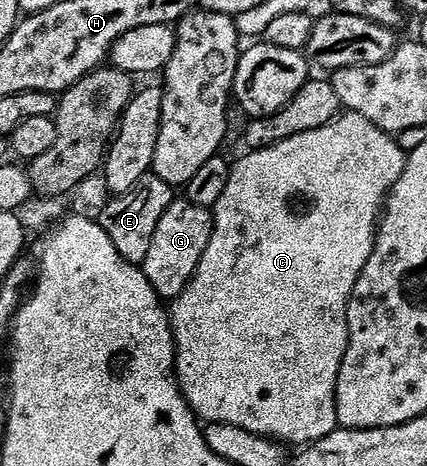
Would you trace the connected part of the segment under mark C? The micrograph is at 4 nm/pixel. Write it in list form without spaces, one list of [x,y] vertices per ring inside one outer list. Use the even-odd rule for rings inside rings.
[[[346,111],[340,112],[339,116],[325,127],[317,127],[317,131],[305,131],[301,135],[293,135],[293,139],[285,139],[264,149],[252,149],[244,154],[239,162],[236,160],[232,164],[229,183],[225,186],[221,199],[217,199],[215,204],[213,210],[215,222],[209,247],[205,247],[205,255],[201,255],[201,263],[197,263],[197,271],[185,287],[185,291],[181,291],[181,295],[174,298],[169,305],[171,334],[175,337],[175,380],[179,383],[183,398],[189,403],[189,407],[200,422],[229,423],[233,427],[245,427],[245,431],[253,431],[257,435],[286,443],[288,446],[291,444],[299,445],[295,447],[310,447],[316,441],[334,433],[339,425],[335,406],[335,388],[337,375],[341,371],[343,356],[349,343],[347,322],[349,299],[353,295],[353,287],[365,263],[369,263],[369,255],[375,246],[377,222],[381,210],[387,194],[405,171],[408,154],[404,153],[392,134],[369,123],[365,115]],[[298,197],[307,200],[308,209],[304,213],[295,210],[294,201]]]

